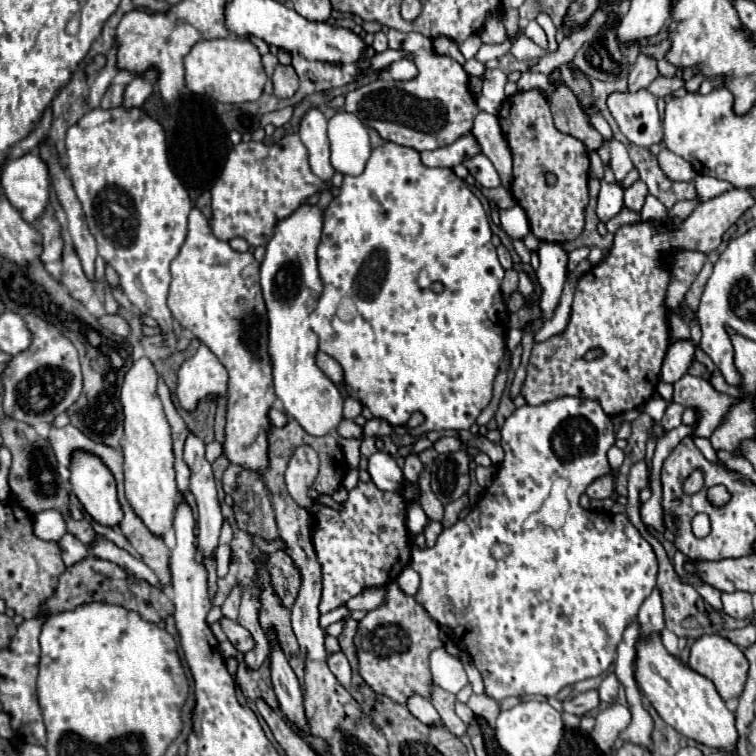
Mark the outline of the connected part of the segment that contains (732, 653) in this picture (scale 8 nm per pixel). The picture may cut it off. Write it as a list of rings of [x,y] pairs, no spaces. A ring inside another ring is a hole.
[[[705,634],[701,638],[697,638],[691,646],[689,652],[689,668],[699,672],[701,676],[709,678],[717,692],[721,694],[723,700],[729,698],[739,698],[747,680],[747,670],[749,670],[749,660],[745,658],[745,654],[741,652],[741,648],[737,644],[733,644],[729,638],[721,636],[721,634]]]

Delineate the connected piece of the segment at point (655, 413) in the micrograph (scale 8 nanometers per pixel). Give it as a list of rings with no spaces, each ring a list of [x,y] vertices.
[[[651,398],[649,402],[647,402],[647,406],[645,406],[645,412],[653,418],[653,420],[661,420],[661,416],[663,416],[663,412],[665,412],[665,408],[667,408],[667,402],[663,400],[663,398]]]

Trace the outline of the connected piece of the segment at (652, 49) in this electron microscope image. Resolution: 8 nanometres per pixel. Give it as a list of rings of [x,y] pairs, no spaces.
[[[665,32],[665,40],[661,40],[657,46],[649,46],[647,54],[655,54],[655,58],[663,58],[663,56],[667,56],[669,50],[671,50],[671,40],[669,40],[669,36]]]

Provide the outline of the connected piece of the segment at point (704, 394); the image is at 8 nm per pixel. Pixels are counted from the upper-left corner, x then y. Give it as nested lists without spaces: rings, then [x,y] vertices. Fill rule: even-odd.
[[[685,374],[675,384],[673,400],[683,404],[683,406],[699,408],[701,419],[691,438],[703,436],[703,438],[707,439],[710,438],[715,428],[719,426],[725,410],[735,402],[735,398],[731,398],[729,394],[717,392],[709,384],[709,380],[695,378],[691,374]]]

